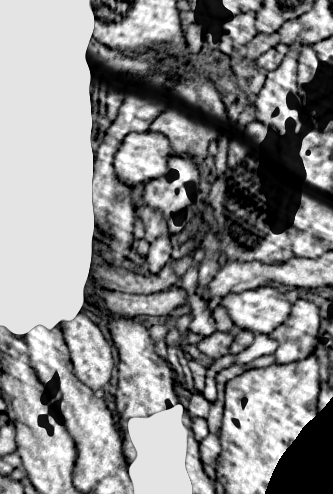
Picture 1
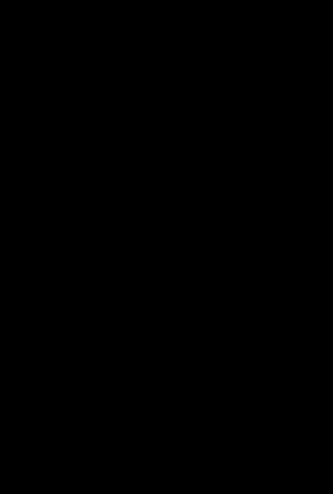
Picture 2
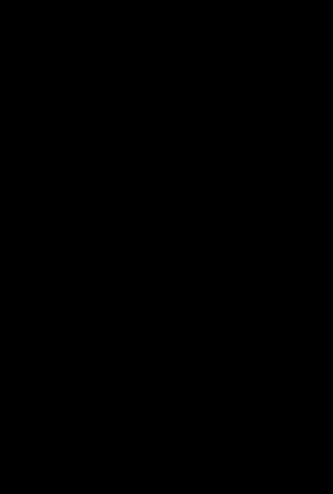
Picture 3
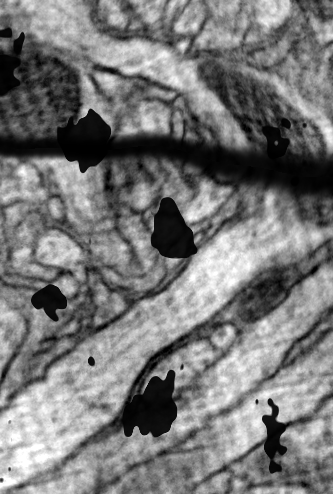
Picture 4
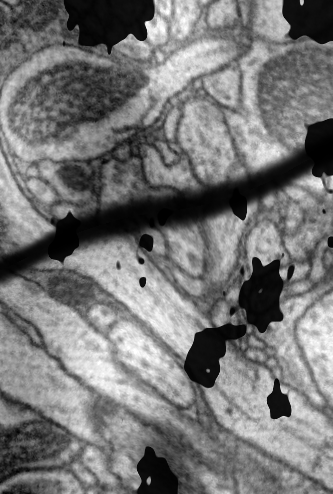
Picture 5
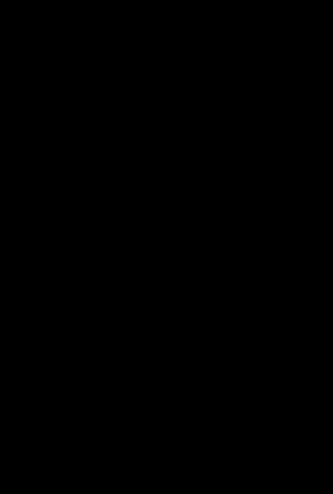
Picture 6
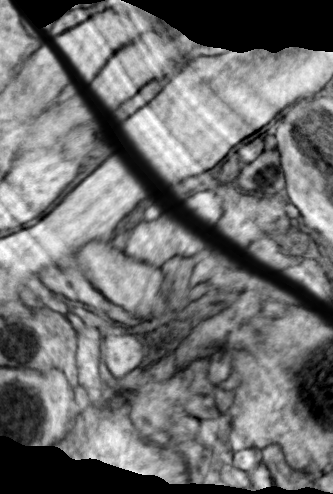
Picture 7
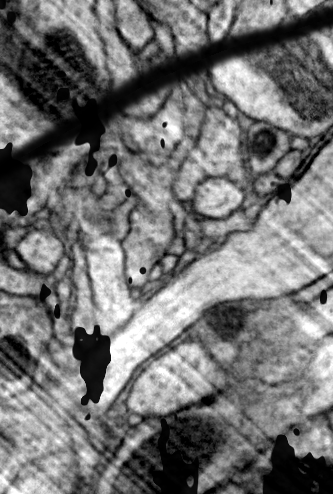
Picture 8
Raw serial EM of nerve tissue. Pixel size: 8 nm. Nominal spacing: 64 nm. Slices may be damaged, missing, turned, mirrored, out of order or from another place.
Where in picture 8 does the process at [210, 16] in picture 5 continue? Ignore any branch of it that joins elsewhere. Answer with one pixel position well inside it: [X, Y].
[133, 22]

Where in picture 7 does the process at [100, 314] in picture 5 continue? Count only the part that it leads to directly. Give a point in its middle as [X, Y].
[76, 142]

